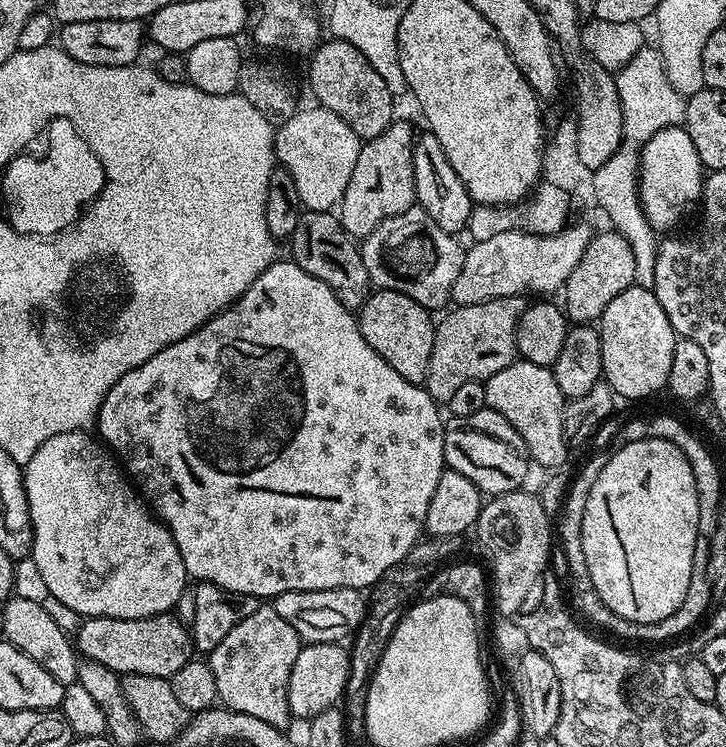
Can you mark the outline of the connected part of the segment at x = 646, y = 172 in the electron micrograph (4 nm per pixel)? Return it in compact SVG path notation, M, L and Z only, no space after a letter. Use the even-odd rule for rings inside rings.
M683 126L658 130L640 150L640 205L657 233L668 234L692 207L702 200L706 169ZM672 228L672 229L671 229Z

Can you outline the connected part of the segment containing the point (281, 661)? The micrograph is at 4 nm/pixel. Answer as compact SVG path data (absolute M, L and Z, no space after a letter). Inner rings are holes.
M261 606L254 610L250 618L242 618L242 622L238 622L238 626L234 626L234 630L230 630L230 634L226 634L226 638L222 638L222 642L218 642L218 646L214 646L214 650L207 653L208 665L210 670L214 670L214 678L218 685L217 701L232 712L250 714L250 718L262 718L262 722L270 726L287 729L287 724L293 723L294 720L288 697L290 670L294 670L294 661L298 659L301 647L302 641L294 626L290 626L290 622L285 622L276 613L275 607Z

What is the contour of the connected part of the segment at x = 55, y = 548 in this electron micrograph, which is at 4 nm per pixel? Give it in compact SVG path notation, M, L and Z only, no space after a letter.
M87 431L67 432L66 434L54 434L54 438L46 438L38 450L34 450L34 458L30 458L23 465L24 489L26 490L26 502L32 519L32 550L30 561L36 567L44 588L64 608L77 612L80 618L90 616L105 616L106 618L150 618L163 612L171 613L175 609L179 596L184 588L189 587L190 577L182 554L170 534L170 530L154 515L151 507L138 495L137 489L130 483L129 477L122 471L121 465L114 459L113 453L95 435Z

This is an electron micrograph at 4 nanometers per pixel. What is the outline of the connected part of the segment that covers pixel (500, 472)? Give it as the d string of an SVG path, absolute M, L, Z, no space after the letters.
M486 407L478 410L478 414L470 414L470 418L455 418L451 423L442 432L442 460L451 471L470 478L488 498L519 492L525 487L530 465L528 447L522 442L522 434L502 414Z

